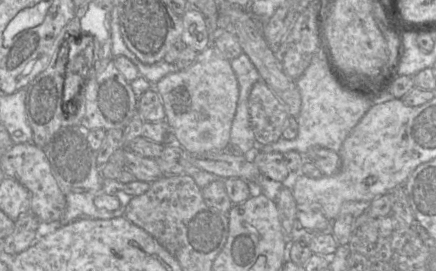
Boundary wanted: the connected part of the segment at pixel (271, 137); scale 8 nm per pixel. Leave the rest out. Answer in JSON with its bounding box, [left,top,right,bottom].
[248,79,289,145]

